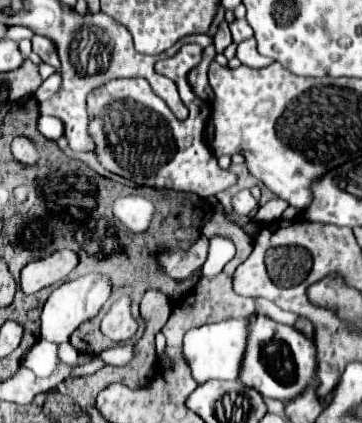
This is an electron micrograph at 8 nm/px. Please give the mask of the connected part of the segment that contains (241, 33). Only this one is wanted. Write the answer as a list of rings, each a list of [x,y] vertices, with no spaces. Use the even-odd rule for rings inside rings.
[[[234,21],[234,23],[230,23],[230,31],[232,31],[232,41],[234,43],[240,43],[240,41],[250,39],[254,35],[252,27],[246,21]]]

